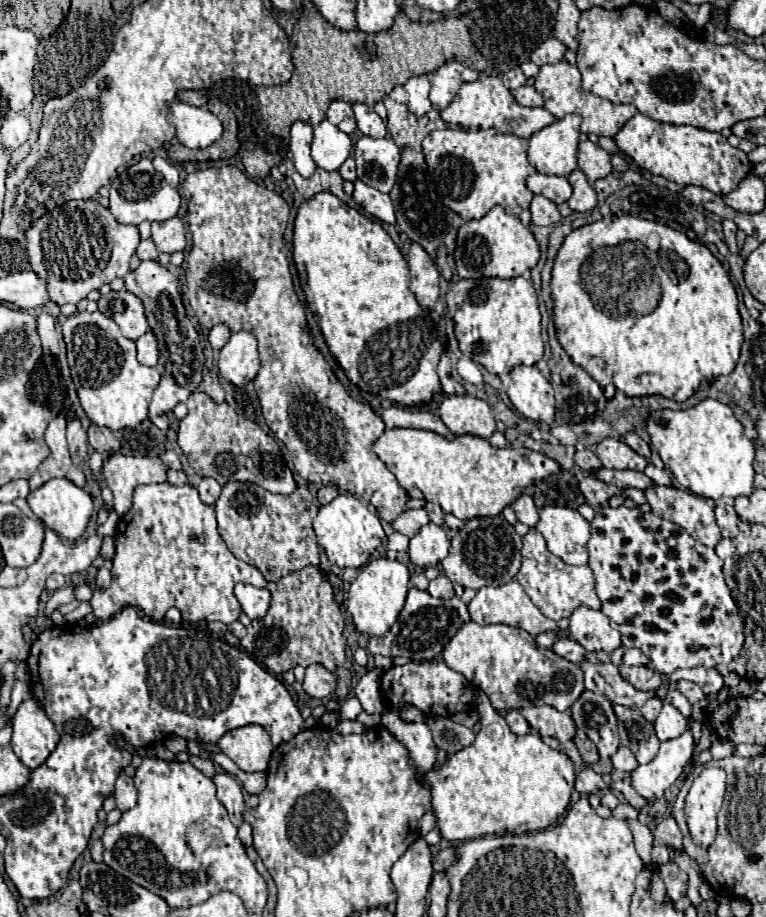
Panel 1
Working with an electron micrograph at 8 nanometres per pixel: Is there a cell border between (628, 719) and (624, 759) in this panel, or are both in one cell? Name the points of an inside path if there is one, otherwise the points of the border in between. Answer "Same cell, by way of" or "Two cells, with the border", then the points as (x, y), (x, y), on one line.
Two cells, with the border (620, 746), (629, 747), (629, 749), (631, 749), (631, 751), (633, 752), (633, 755), (635, 755), (635, 757), (637, 758), (638, 764)

